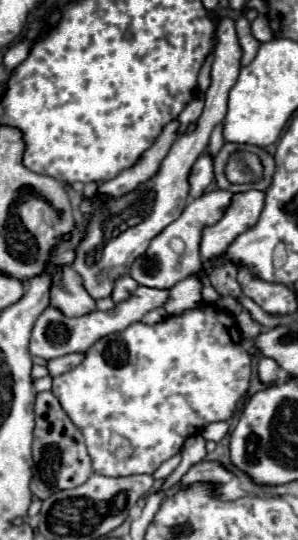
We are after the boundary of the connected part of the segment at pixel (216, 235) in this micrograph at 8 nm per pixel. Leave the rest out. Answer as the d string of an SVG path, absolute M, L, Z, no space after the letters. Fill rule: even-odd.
M249 190L243 194L235 194L231 206L225 216L213 224L203 228L201 236L201 258L215 258L225 252L225 248L245 230L249 230L261 214L265 202L265 194L257 190Z

